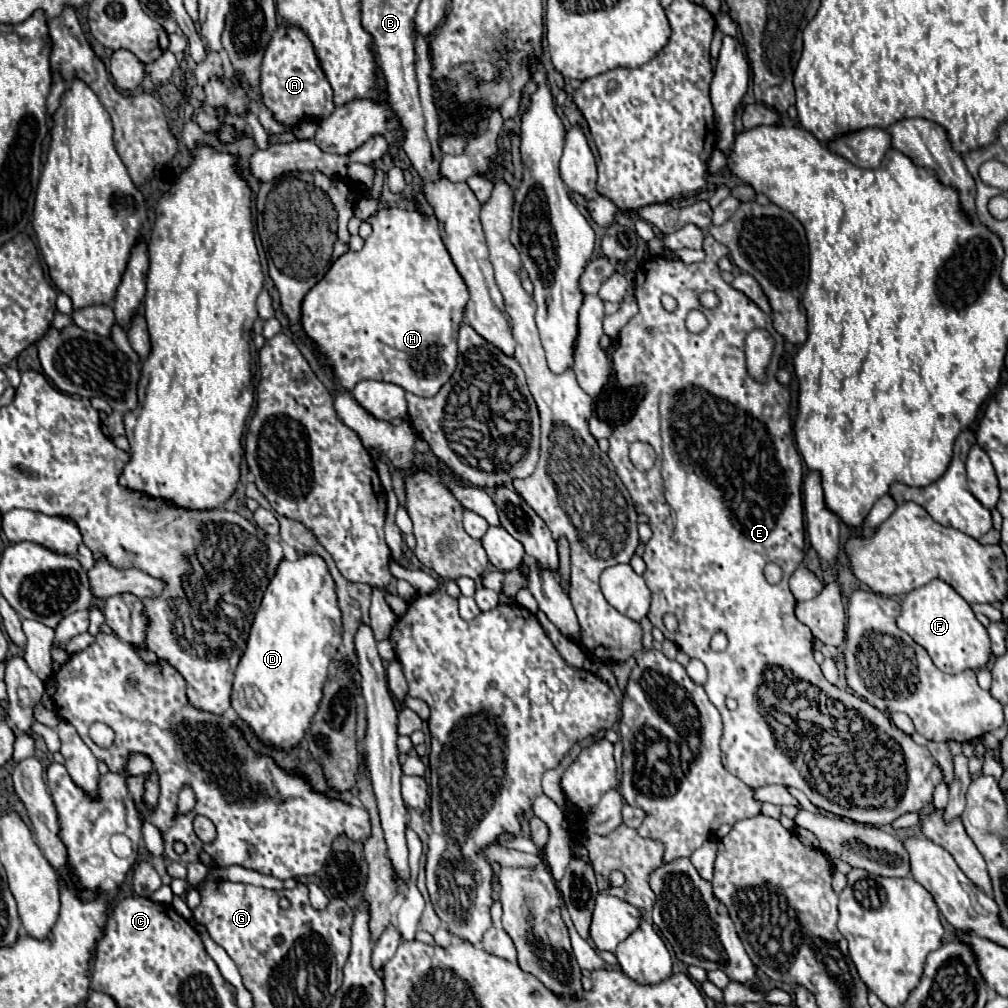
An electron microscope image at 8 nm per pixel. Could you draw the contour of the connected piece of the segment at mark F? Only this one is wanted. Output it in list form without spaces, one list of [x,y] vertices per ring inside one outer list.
[[[933,579],[931,583],[913,589],[903,597],[897,625],[929,653],[935,667],[943,673],[979,669],[985,667],[991,657],[987,629],[975,619],[975,613],[971,611],[969,603],[941,579]]]

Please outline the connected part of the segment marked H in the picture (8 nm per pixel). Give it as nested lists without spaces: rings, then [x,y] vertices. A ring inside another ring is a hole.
[[[387,207],[387,209],[379,209],[373,217],[369,217],[369,225],[373,227],[373,233],[365,239],[363,249],[357,251],[357,253],[349,251],[349,253],[341,255],[331,265],[327,275],[303,299],[303,307],[301,307],[303,331],[317,345],[317,349],[327,355],[327,363],[333,367],[335,377],[337,377],[337,381],[339,381],[339,385],[343,389],[353,391],[353,387],[359,381],[377,379],[377,381],[395,383],[395,385],[403,387],[405,391],[409,391],[413,395],[419,395],[419,397],[433,397],[451,379],[451,375],[457,369],[457,335],[459,335],[459,325],[463,323],[465,305],[469,301],[469,289],[467,289],[463,277],[459,275],[459,271],[455,269],[455,263],[451,261],[451,255],[447,253],[447,247],[445,247],[445,243],[441,239],[441,233],[439,233],[439,221],[437,221],[435,215],[423,215],[423,213],[415,211],[415,209]]]

